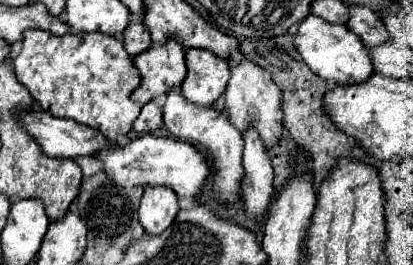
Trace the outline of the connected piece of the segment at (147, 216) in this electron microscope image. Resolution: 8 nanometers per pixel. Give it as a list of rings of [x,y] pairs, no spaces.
[[[165,186],[145,188],[139,204],[139,222],[149,234],[161,234],[179,212],[177,194]]]

